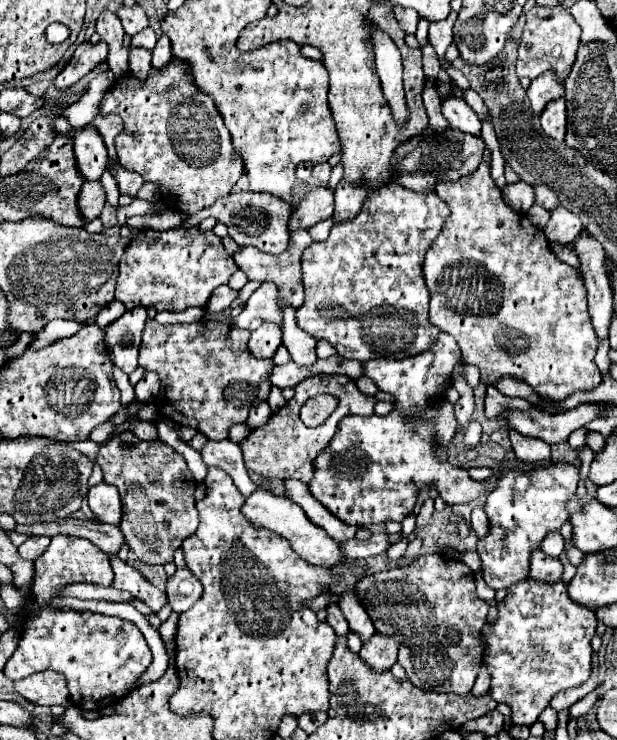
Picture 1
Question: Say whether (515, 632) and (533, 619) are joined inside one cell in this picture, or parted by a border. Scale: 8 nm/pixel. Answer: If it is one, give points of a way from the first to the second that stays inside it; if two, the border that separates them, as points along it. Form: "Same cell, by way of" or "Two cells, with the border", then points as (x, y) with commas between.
Same cell, by way of (523, 626)

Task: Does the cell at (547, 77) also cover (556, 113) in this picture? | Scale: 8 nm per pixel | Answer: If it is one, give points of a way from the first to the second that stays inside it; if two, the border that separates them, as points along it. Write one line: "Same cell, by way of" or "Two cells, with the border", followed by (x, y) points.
Two cells, with the border (540, 117), (548, 102), (564, 97)

